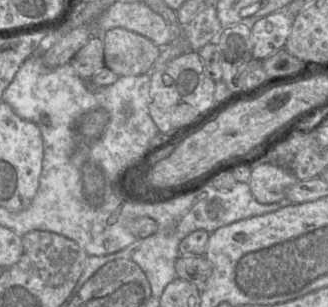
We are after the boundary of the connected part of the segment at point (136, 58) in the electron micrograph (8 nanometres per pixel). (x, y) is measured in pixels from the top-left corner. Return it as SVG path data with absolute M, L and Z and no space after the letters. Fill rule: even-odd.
M115 27L102 34L105 66L119 77L150 74L160 48L148 38Z

